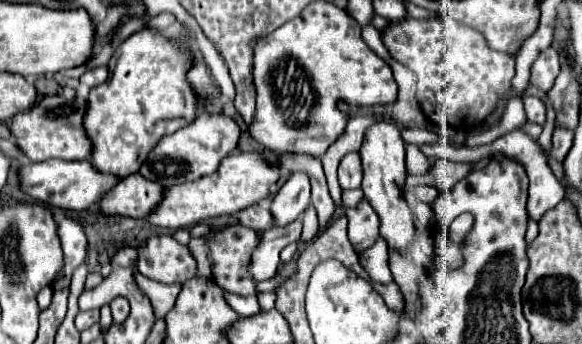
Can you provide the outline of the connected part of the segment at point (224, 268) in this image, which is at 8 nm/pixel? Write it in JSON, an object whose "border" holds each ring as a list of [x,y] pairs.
{"border":[[[236,224],[220,232],[210,232],[210,258],[214,260],[212,280],[222,290],[234,294],[254,294],[254,282],[248,276],[248,260],[258,244],[258,234]]]}

